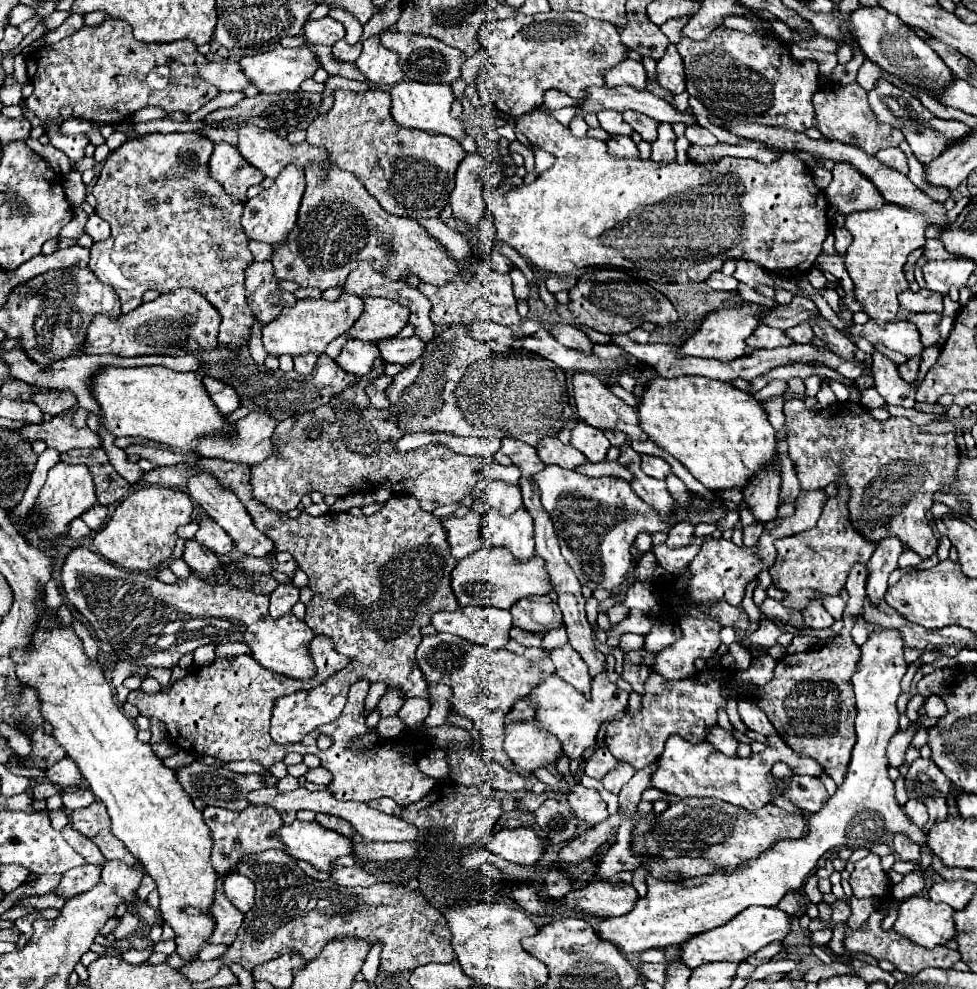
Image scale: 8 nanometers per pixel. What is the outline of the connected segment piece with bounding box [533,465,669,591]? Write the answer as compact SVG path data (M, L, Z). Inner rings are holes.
M547 465L543 471L533 475L533 483L539 487L541 503L553 519L553 525L555 525L557 539L559 539L561 553L563 553L565 561L575 571L577 579L583 585L589 585L593 591L599 589L599 587L605 587L605 589L611 591L613 587L617 587L623 581L623 575L631 569L629 547L641 531L653 533L653 531L665 531L669 527L669 523L661 521L657 509L653 505L645 503L629 487L629 483L621 477L587 477L587 475L581 475L577 471Z

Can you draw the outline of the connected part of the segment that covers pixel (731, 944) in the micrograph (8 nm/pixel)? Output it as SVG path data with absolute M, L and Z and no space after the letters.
M747 907L731 919L729 923L715 927L713 931L705 931L695 935L683 945L683 961L687 967L695 969L701 963L707 961L731 961L731 963L741 963L749 955L757 953L761 947L775 939L783 939L791 931L791 917L785 911L779 911L777 907Z

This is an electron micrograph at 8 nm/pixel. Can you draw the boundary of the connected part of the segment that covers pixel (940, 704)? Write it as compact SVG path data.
M931 696L925 702L925 714L928 717L941 718L946 713L946 705L944 701L938 696Z

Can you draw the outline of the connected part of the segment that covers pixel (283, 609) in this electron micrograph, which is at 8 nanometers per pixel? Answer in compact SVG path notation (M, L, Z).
M279 583L277 589L271 593L269 615L273 619L279 619L279 617L291 613L291 609L297 601L299 601L299 589L293 583Z

